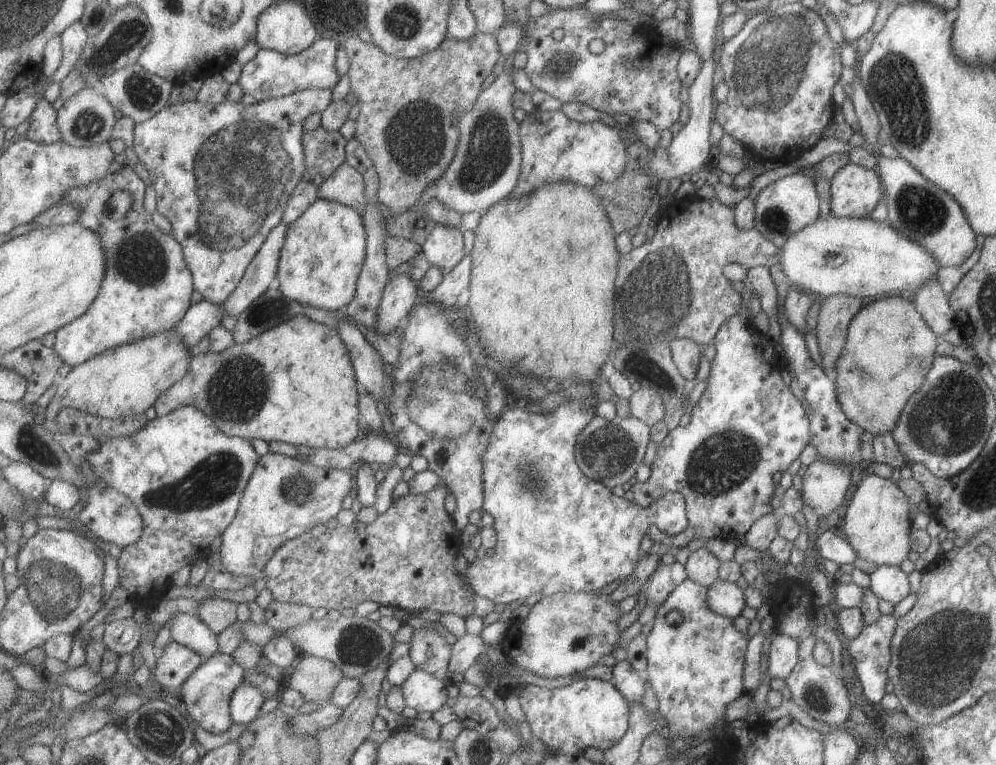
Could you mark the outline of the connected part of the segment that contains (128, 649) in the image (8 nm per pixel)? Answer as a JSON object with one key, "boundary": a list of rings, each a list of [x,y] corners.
{"boundary":[[[131,618],[113,621],[106,625],[103,642],[107,648],[117,655],[130,654],[139,646],[144,625]]]}

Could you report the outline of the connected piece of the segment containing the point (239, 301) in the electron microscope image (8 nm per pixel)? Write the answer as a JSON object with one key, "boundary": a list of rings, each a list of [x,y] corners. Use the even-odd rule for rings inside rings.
{"boundary":[[[282,222],[269,234],[260,253],[249,266],[240,286],[221,304],[225,316],[238,318],[259,296],[276,285],[281,262],[281,250],[284,250],[288,238],[289,224]]]}

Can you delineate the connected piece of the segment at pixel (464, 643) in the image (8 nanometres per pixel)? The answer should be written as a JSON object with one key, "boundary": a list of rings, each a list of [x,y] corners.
{"boundary":[[[465,633],[453,645],[453,657],[449,664],[448,673],[464,674],[471,666],[479,661],[479,656],[485,650],[485,642],[479,635]]]}

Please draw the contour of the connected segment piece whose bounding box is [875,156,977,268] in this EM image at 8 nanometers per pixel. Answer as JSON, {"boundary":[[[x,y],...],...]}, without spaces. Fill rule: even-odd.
{"boundary":[[[879,156],[875,160],[876,174],[881,182],[883,195],[888,198],[886,222],[911,242],[917,242],[923,250],[929,250],[940,268],[963,264],[977,248],[977,242],[975,233],[969,227],[969,222],[955,198],[928,182],[899,156]]]}

